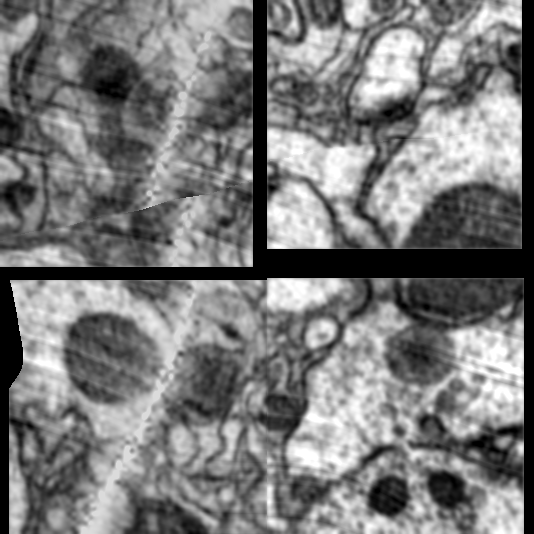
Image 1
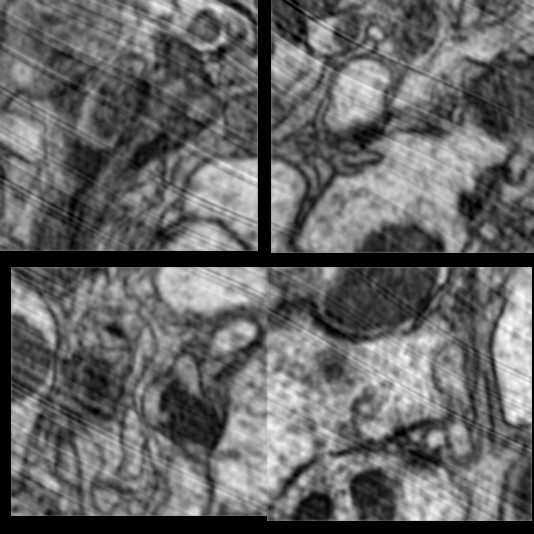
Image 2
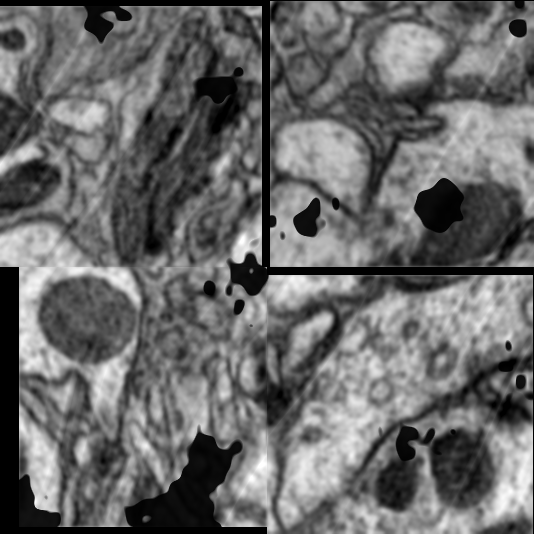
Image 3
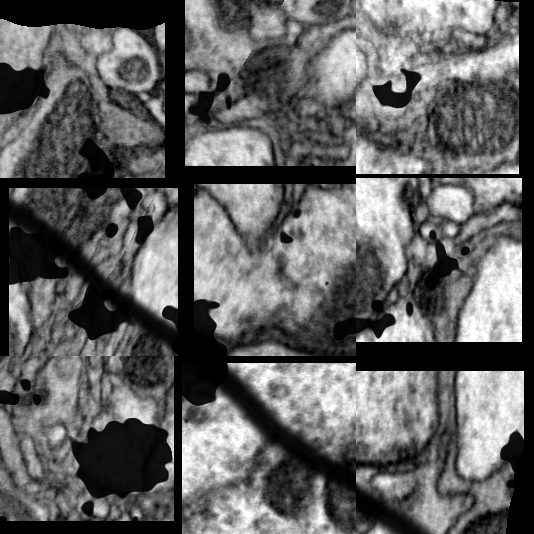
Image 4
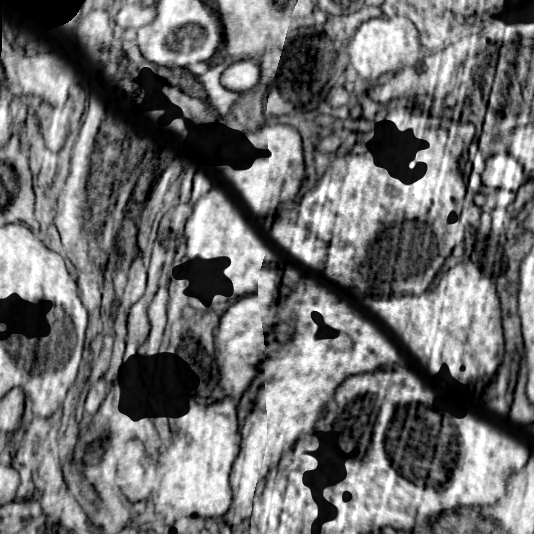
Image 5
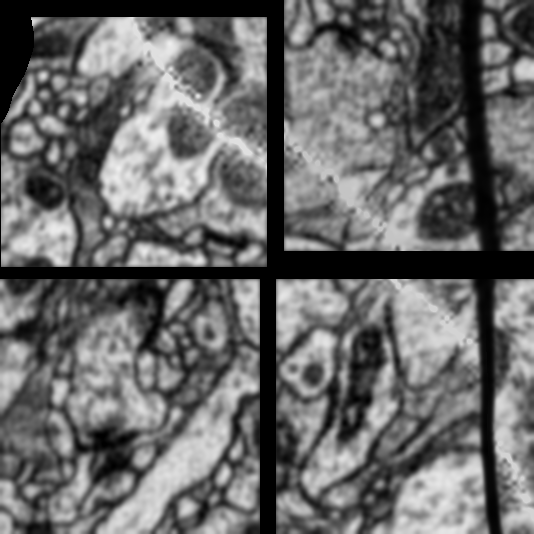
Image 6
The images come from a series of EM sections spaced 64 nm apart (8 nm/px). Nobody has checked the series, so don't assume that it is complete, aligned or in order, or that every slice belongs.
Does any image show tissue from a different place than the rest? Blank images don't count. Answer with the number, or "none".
6

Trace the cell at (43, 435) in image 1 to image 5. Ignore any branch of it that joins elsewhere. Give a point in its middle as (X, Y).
(7, 414)

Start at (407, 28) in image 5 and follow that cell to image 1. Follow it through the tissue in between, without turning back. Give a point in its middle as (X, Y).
(388, 85)

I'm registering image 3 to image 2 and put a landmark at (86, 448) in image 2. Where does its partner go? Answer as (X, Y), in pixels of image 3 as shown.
(174, 407)

